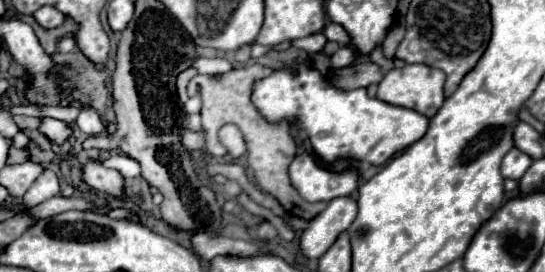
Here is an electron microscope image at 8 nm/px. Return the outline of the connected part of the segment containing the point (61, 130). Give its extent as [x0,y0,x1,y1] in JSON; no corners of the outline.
[40,119,72,143]

